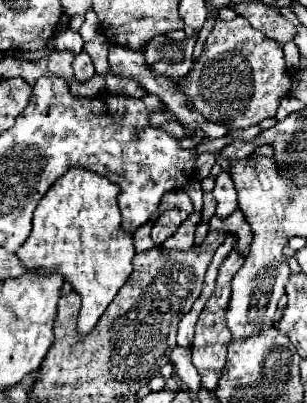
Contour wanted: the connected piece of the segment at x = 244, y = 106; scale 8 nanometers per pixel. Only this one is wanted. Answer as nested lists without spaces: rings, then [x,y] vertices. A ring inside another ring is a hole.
[[[237,17],[233,21],[217,19],[215,27],[207,37],[207,47],[203,47],[203,53],[193,63],[187,77],[179,79],[175,87],[179,87],[183,95],[187,95],[187,107],[191,107],[193,111],[199,111],[207,121],[223,125],[227,129],[247,129],[267,117],[275,117],[281,97],[289,93],[291,73],[285,67],[281,43],[275,43],[261,31],[253,29],[243,17]]]

